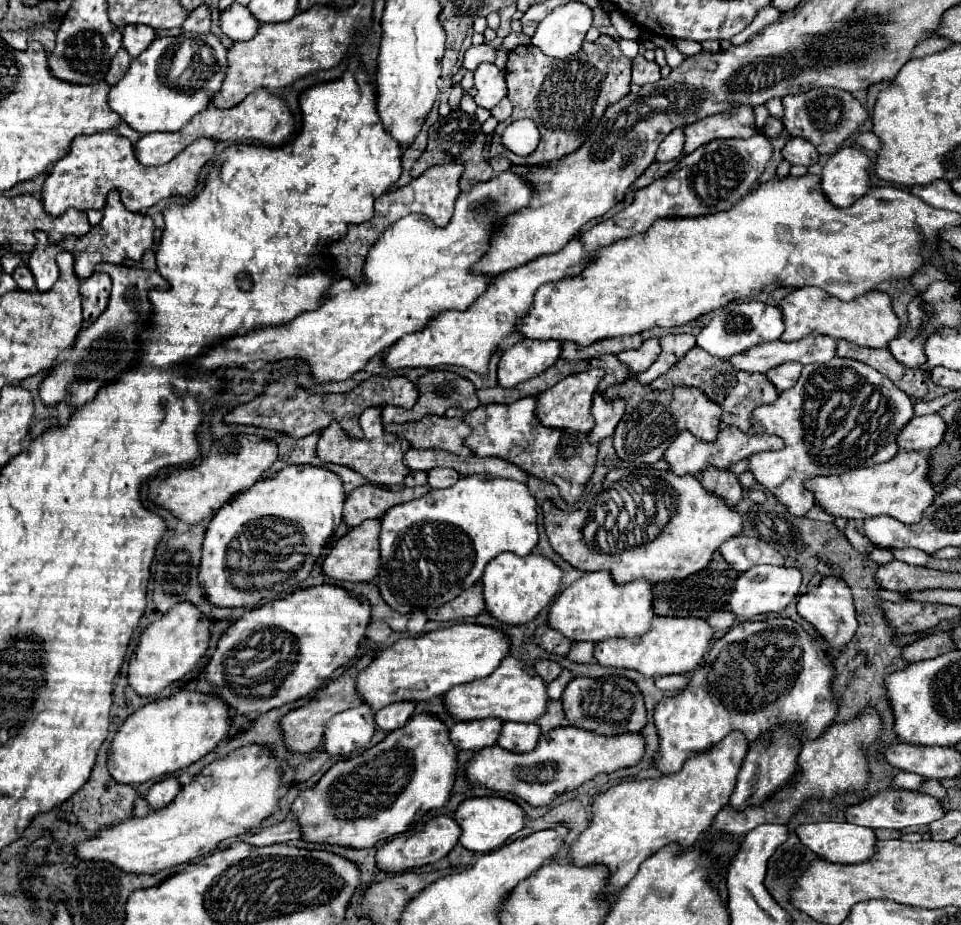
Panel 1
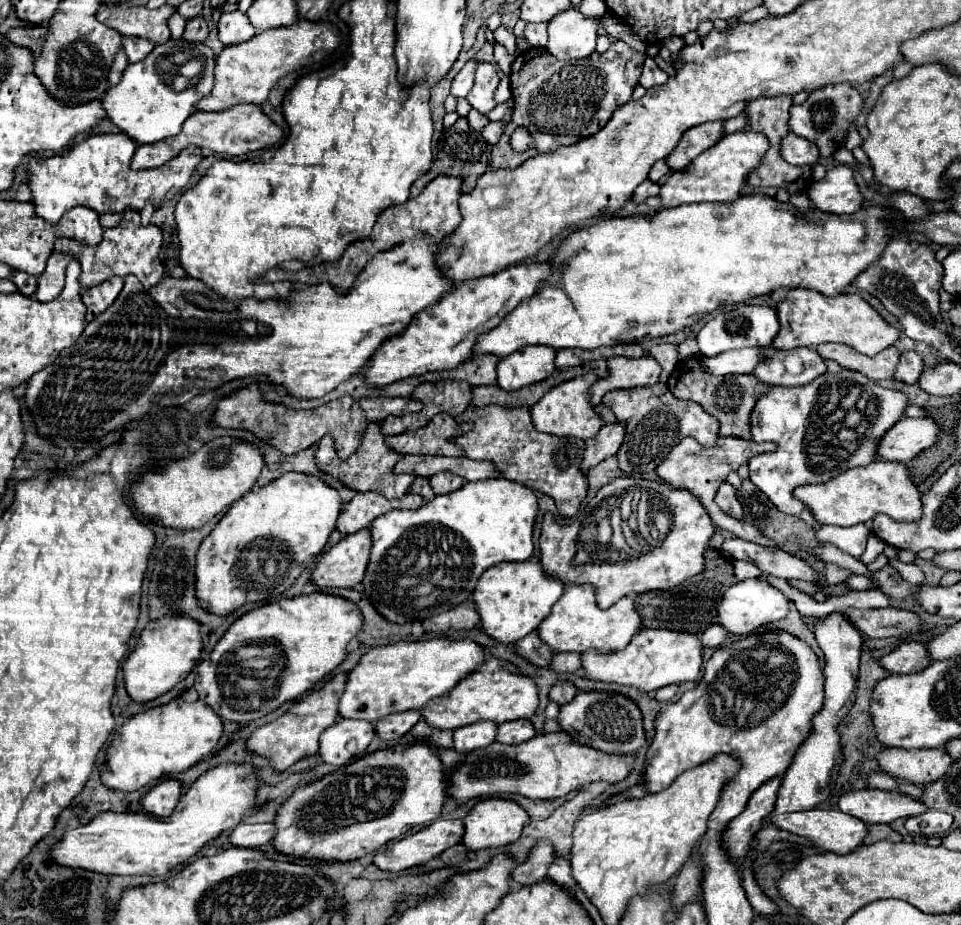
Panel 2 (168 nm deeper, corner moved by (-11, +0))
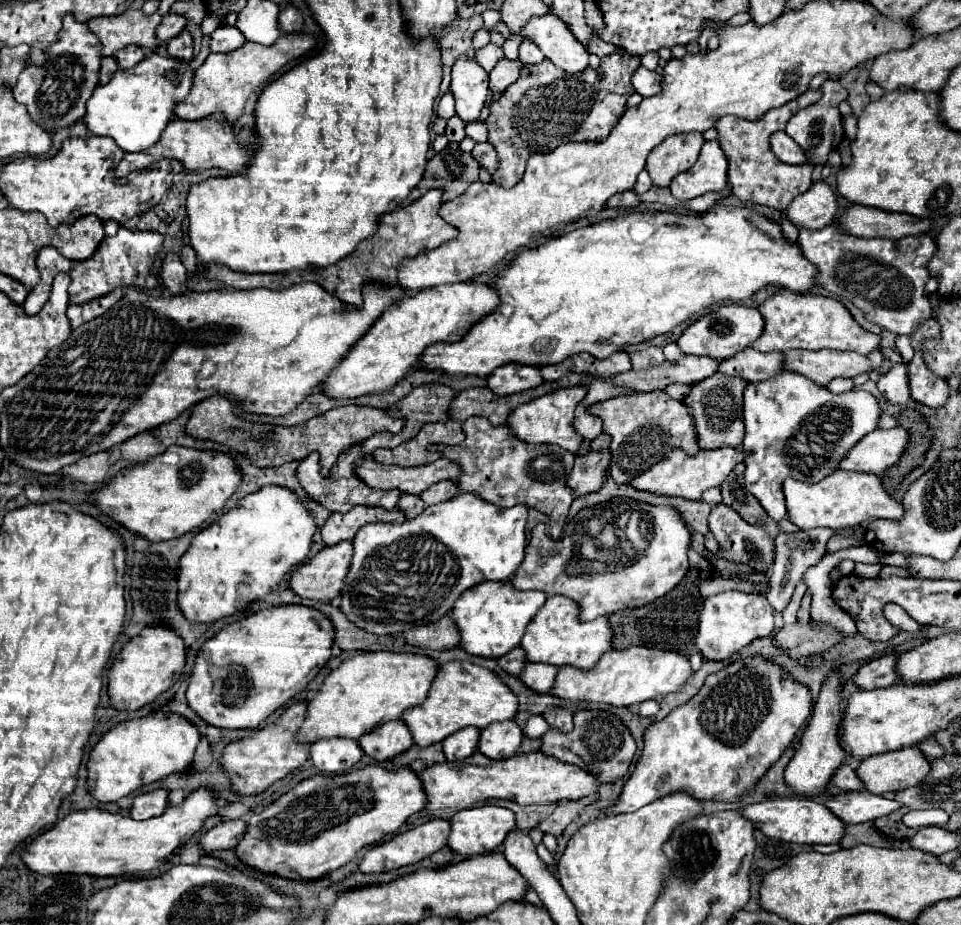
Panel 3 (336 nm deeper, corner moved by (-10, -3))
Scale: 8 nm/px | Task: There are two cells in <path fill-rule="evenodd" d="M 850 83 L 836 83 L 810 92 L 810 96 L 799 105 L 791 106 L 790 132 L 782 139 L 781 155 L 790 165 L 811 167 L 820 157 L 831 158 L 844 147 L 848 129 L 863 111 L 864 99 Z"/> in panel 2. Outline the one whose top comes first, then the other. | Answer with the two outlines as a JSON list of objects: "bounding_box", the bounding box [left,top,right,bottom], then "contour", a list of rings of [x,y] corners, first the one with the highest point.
[{"bounding_box":[790,83,864,158],"contour":[[[836,83],[820,87],[810,92],[810,96],[799,105],[791,106],[790,132],[803,137],[819,147],[823,158],[831,158],[838,149],[844,147],[848,129],[863,111],[864,99],[850,83]]]},{"bounding_box":[781,132,820,167],"contour":[[[788,132],[788,135],[782,139],[781,155],[790,165],[800,167],[811,167],[820,161],[820,150],[815,143],[811,143],[803,137]]]}]

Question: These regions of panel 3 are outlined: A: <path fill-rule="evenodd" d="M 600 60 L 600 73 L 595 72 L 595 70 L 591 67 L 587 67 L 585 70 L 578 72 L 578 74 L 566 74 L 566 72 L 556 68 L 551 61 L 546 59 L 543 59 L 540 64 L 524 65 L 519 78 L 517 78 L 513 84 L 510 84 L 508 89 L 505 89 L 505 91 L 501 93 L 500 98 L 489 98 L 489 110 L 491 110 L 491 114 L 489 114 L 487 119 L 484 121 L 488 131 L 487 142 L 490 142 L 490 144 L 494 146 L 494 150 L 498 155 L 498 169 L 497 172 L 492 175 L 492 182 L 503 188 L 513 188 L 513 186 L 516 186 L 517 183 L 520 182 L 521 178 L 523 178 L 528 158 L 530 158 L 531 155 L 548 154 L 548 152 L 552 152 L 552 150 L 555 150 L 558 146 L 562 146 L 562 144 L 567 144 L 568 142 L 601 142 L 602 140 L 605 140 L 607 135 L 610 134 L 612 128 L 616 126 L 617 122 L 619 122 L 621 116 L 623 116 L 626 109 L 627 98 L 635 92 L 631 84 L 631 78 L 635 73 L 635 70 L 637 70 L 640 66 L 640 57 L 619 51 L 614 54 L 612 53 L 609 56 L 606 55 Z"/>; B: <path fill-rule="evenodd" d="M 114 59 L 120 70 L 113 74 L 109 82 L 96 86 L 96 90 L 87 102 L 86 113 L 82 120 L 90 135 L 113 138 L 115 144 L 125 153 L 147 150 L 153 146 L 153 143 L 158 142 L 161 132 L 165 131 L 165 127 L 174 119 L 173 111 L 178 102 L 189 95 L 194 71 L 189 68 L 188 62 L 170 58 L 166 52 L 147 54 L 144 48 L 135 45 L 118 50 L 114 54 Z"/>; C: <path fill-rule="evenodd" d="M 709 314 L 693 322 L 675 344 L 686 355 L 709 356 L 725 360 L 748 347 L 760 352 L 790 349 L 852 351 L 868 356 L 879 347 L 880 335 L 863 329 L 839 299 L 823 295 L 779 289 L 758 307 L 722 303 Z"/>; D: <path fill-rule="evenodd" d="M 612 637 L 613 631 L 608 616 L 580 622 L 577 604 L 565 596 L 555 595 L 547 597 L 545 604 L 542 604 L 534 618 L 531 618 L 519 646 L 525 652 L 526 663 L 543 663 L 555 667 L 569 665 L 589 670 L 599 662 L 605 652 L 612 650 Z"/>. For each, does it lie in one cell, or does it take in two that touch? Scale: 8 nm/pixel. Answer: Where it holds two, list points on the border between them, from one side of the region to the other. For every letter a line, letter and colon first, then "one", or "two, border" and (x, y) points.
A: one
B: two, border (147, 54), (135, 65), (126, 69), (120, 69)
C: two, border (758, 307), (763, 325), (759, 335), (751, 343), (752, 346)
D: one

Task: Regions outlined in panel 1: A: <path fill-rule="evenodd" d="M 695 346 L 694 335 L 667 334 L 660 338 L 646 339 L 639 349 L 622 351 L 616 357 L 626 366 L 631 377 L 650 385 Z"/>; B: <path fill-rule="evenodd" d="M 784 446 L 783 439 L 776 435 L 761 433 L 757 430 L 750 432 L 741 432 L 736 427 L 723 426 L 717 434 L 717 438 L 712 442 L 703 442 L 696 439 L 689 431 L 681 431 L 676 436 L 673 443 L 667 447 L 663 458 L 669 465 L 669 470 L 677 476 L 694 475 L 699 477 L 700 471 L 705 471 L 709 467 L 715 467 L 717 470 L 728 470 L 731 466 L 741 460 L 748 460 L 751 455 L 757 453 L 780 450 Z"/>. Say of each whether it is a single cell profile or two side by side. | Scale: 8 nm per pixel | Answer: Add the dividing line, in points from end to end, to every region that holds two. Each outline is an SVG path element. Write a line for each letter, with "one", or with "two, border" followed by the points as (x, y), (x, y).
A: two, border (659, 338), (658, 355), (646, 370), (635, 376)
B: one

